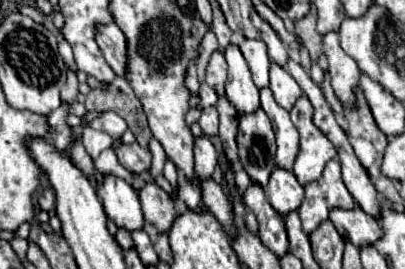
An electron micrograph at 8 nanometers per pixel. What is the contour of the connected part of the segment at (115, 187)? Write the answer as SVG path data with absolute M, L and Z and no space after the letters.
M106 175L102 185L98 187L98 197L104 205L108 219L112 219L118 227L126 229L128 233L140 231L144 227L140 199L124 179Z

